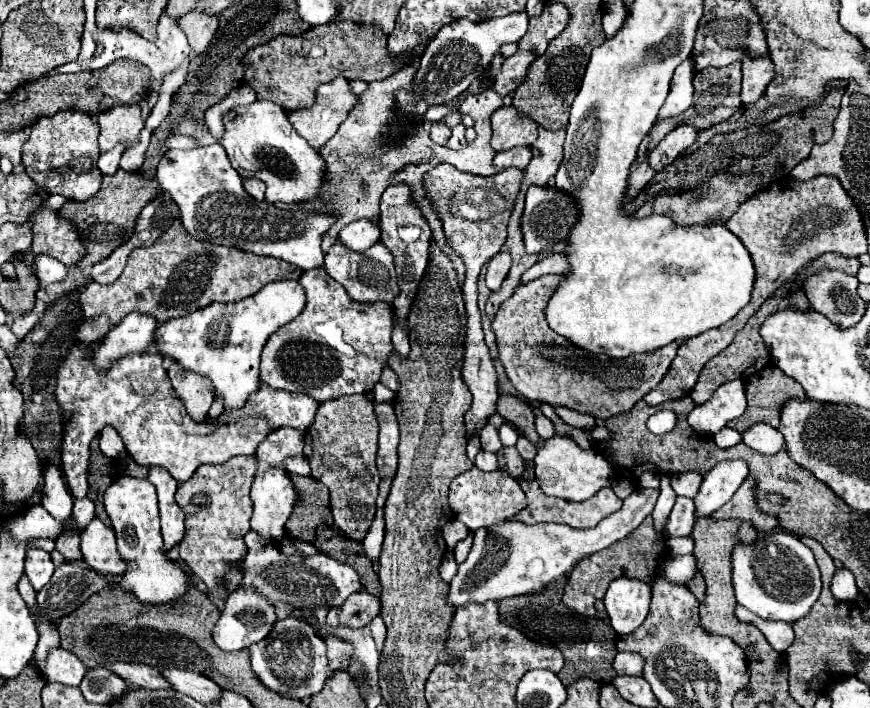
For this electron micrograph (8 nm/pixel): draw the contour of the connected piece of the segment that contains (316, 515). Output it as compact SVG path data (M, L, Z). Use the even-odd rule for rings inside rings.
M290 475L290 479L296 489L296 505L290 519L286 521L286 533L292 539L312 543L316 527L332 519L328 489L312 477Z

